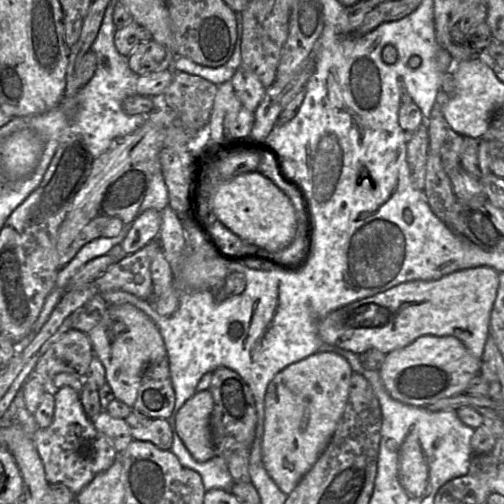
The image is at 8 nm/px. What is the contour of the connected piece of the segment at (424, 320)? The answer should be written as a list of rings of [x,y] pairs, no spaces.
[[[487,266],[459,270],[437,280],[404,282],[329,313],[319,322],[319,335],[325,344],[355,354],[362,354],[373,348],[388,354],[406,347],[418,337],[425,335],[453,336],[459,339],[473,356],[481,358],[485,343],[490,336],[490,317],[498,286],[499,272]]]

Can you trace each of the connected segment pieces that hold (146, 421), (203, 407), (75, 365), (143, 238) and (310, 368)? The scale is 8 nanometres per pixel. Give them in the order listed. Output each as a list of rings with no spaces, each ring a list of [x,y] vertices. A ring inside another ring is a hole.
[[[131,410],[125,421],[133,439],[151,442],[162,450],[171,449],[173,436],[167,419],[151,418]]]
[[[204,390],[189,398],[176,416],[177,433],[198,462],[207,462],[216,455],[210,426],[213,407],[212,394]]]
[[[71,328],[54,341],[38,360],[34,373],[46,384],[59,373],[84,376],[94,353],[88,334]]]
[[[148,209],[139,213],[132,222],[127,236],[121,246],[126,255],[133,254],[147,245],[150,241],[157,239],[161,226],[161,212]]]
[[[318,352],[288,365],[268,384],[262,460],[269,476],[287,496],[330,443],[349,398],[353,373],[349,362],[341,355]]]

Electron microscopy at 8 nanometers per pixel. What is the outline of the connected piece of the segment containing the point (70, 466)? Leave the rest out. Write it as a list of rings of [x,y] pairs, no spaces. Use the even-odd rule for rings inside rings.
[[[69,386],[52,387],[52,391],[53,420],[48,427],[37,428],[32,439],[42,460],[47,481],[50,484],[65,484],[76,496],[96,475],[109,469],[119,453],[87,417],[77,391]]]

